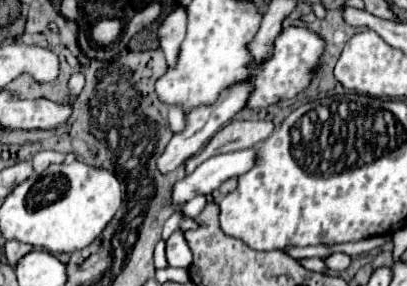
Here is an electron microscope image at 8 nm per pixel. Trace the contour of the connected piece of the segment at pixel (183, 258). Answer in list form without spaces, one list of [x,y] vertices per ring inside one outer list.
[[[181,231],[173,233],[169,239],[167,239],[167,247],[165,247],[165,253],[167,253],[167,261],[171,267],[183,267],[187,269],[191,265],[191,251],[185,243],[185,237]]]

